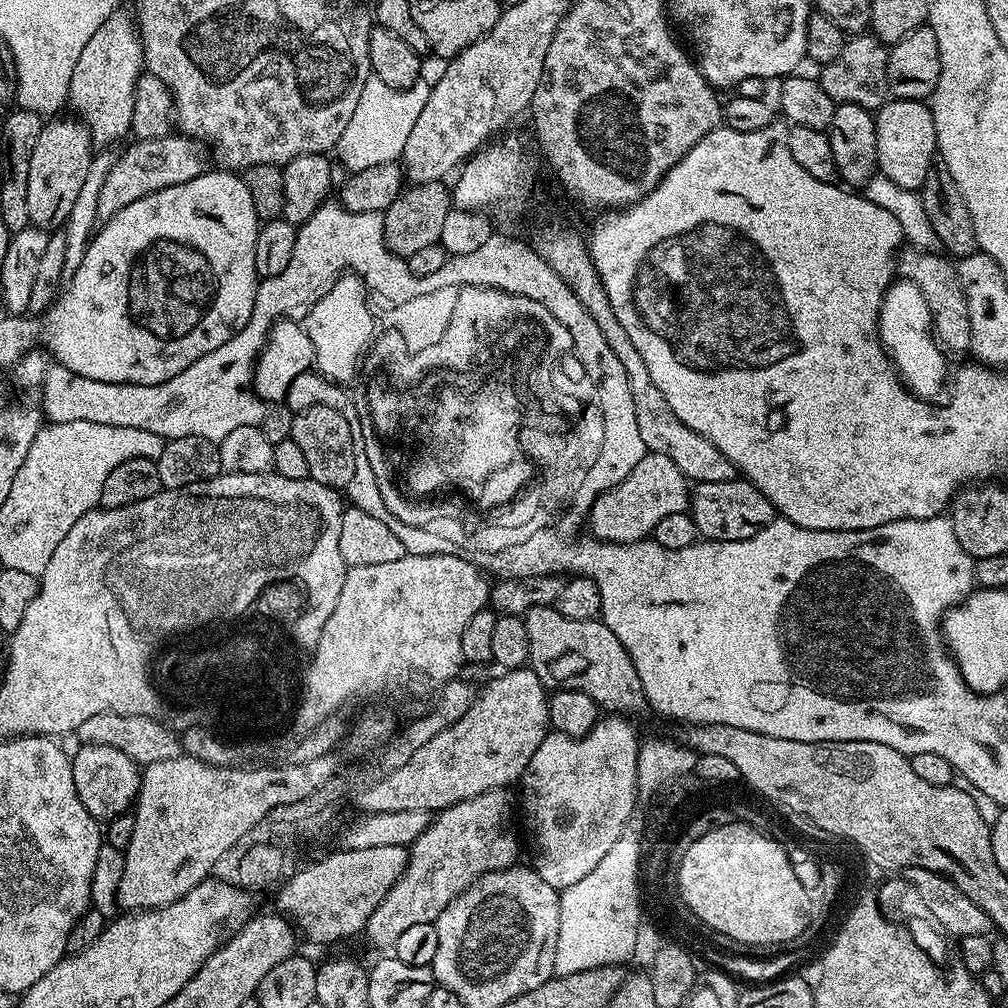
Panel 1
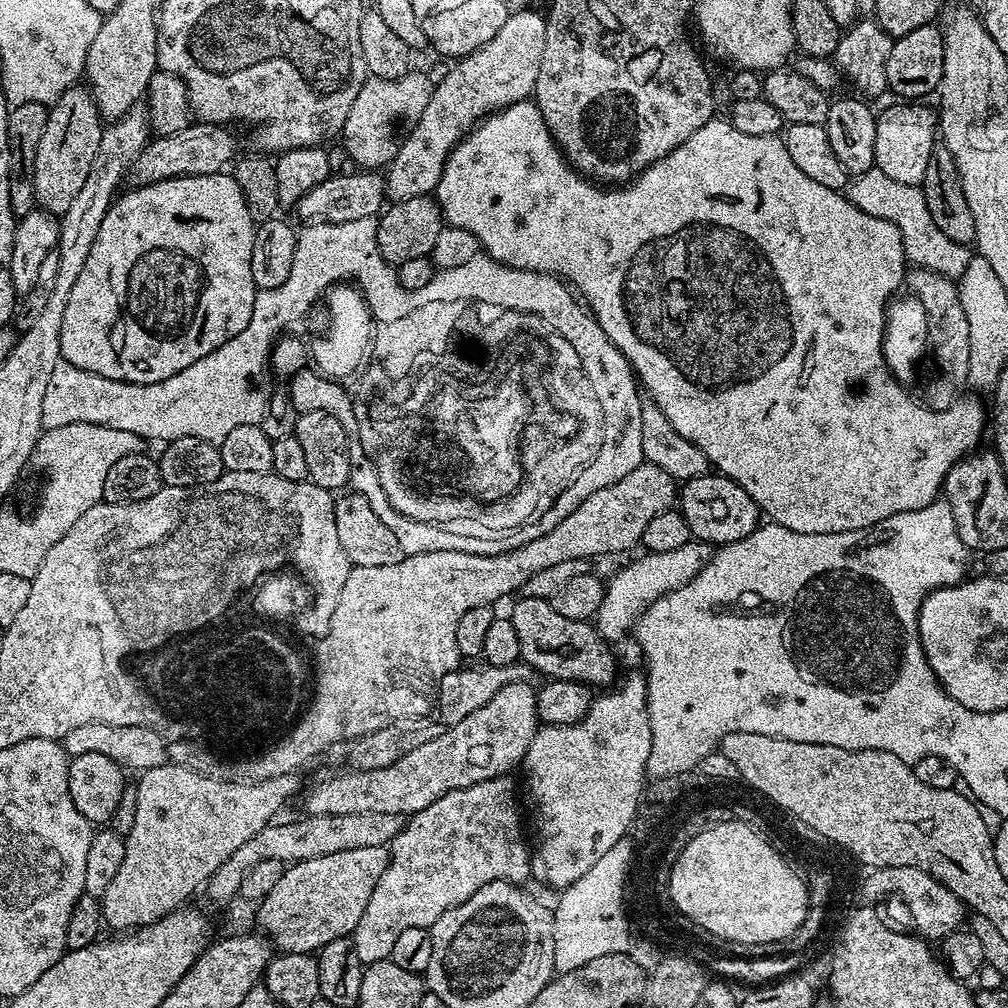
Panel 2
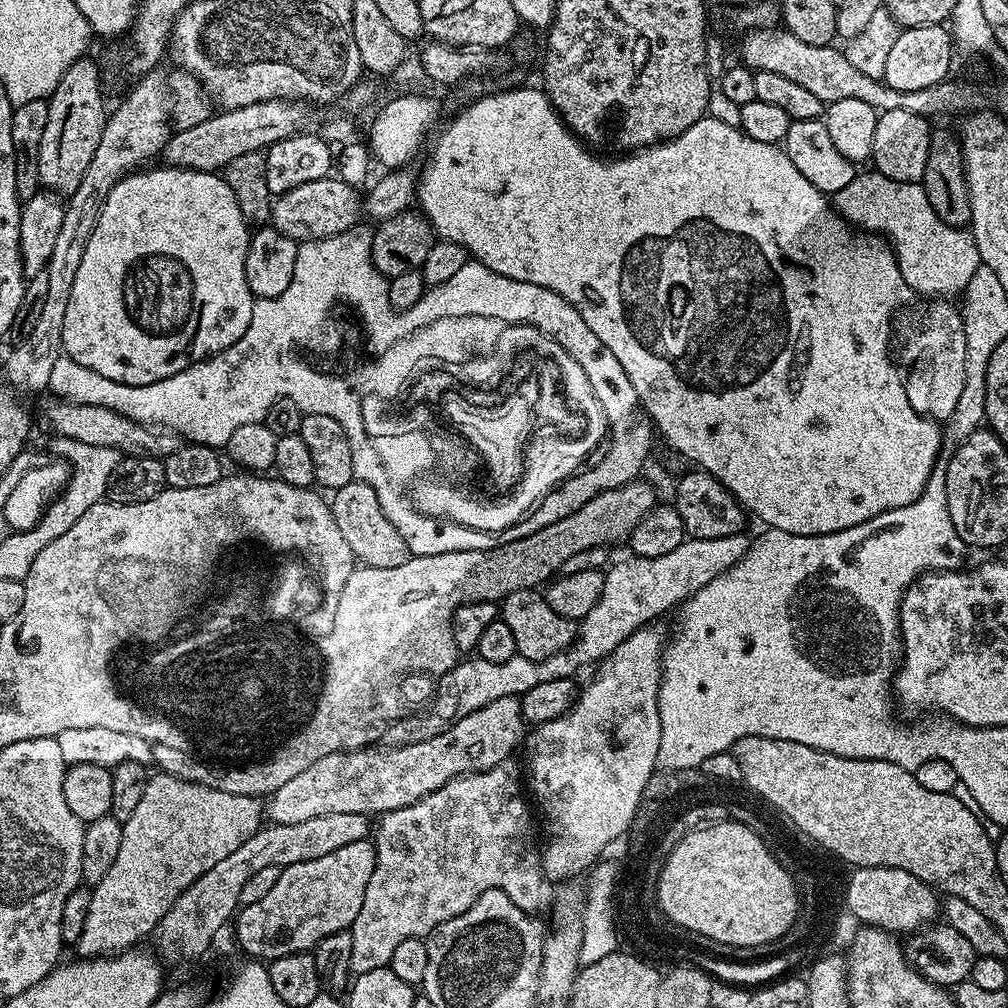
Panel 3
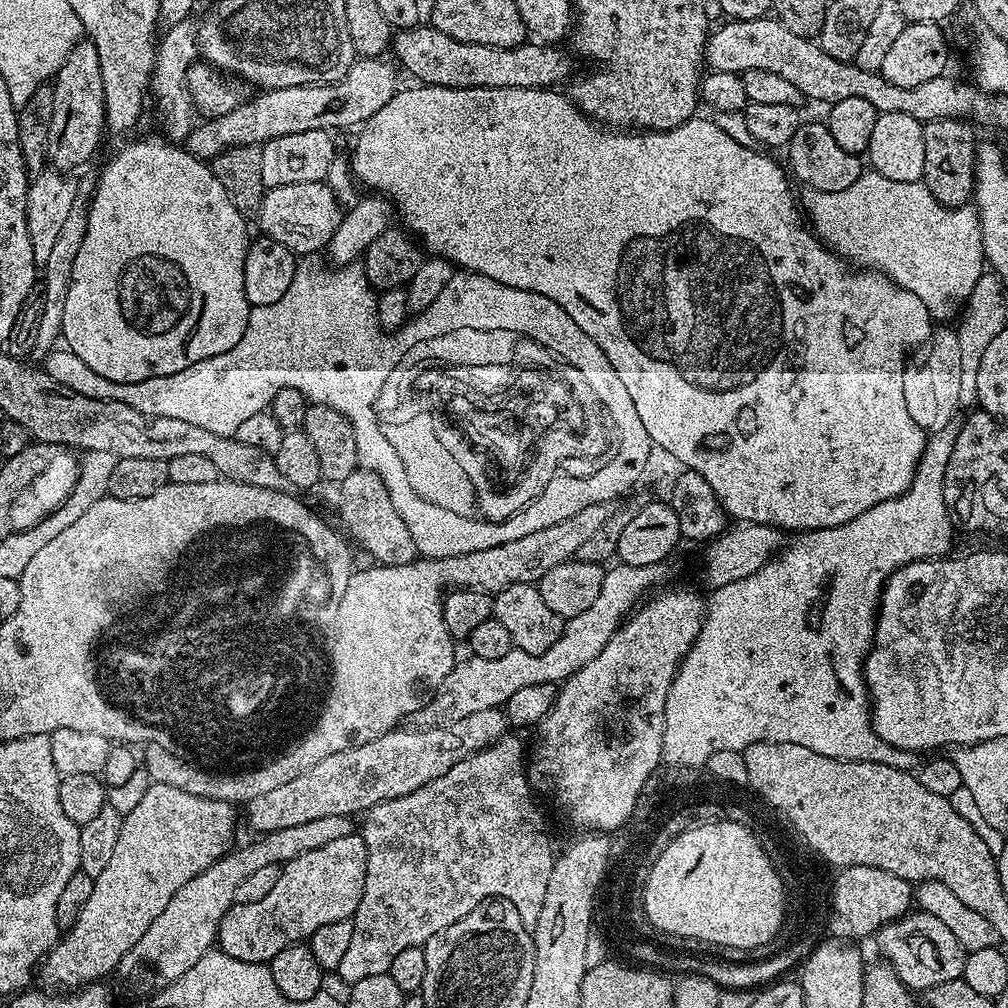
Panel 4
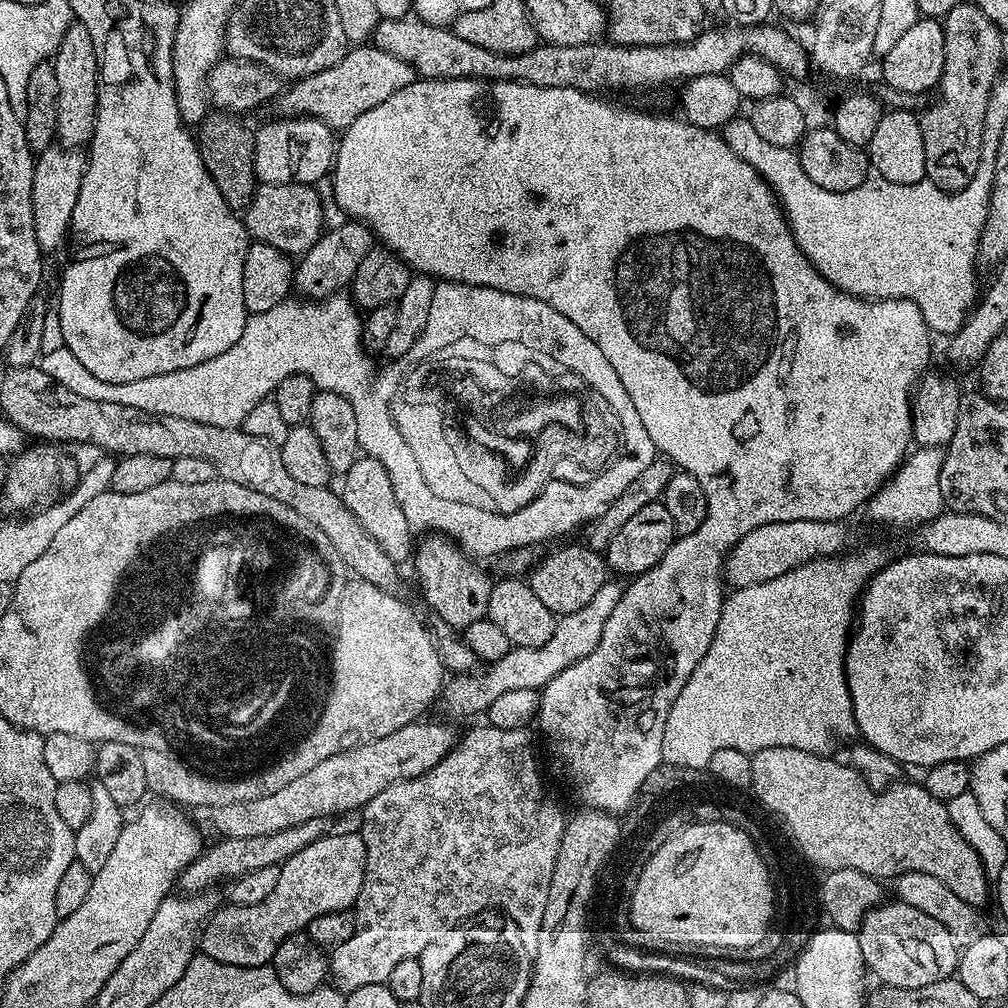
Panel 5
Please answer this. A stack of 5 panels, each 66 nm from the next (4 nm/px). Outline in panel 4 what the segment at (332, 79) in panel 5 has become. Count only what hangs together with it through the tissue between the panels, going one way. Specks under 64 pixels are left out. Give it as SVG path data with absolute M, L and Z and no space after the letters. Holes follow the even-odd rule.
M357 58L346 74L333 84L282 86L257 91L256 97L246 98L230 114L197 123L186 141L188 152L199 160L211 162L228 148L259 144L282 138L282 134L302 134L302 130L333 130L364 125L374 118L398 91L397 69L384 58Z

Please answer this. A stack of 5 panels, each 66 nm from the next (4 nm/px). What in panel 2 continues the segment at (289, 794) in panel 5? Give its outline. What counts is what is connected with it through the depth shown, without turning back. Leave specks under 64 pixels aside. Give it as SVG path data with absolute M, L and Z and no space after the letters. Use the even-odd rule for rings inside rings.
M528 682L507 684L486 702L486 706L474 710L474 714L462 718L453 728L445 733L430 738L430 742L422 742L410 754L405 754L390 766L381 768L363 768L352 772L336 772L333 776L320 776L303 793L303 811L310 816L325 816L326 814L363 814L366 810L375 810L381 814L398 814L402 817L413 816L415 812L426 810L430 802L442 798L450 790L458 790L466 786L474 786L478 782L486 782L490 778L507 776L513 770L519 769L524 762L524 755L534 738L538 721L536 719L536 688Z

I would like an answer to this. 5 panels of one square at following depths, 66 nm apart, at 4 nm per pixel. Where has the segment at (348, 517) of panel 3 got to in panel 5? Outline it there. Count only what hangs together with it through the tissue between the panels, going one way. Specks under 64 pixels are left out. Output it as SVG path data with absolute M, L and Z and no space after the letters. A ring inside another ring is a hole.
M360 454L350 470L342 476L342 482L344 504L350 514L358 518L360 525L384 547L392 560L403 562L407 556L409 559L414 552L414 533L410 522L406 522L406 514L402 514L402 506L398 506L394 482L390 482L386 466L382 466L382 462L378 462L373 456Z

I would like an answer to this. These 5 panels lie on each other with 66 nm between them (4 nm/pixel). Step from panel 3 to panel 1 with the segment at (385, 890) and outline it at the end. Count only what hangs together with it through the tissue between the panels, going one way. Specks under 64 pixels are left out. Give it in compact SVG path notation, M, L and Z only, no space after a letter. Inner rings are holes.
M503 788L486 790L486 794L478 794L469 800L460 800L449 808L442 808L429 819L426 830L410 845L407 861L400 877L392 884L392 889L382 898L382 902L374 914L366 922L363 935L376 948L391 949L395 945L398 934L409 926L431 924L465 892L474 881L480 880L488 872L497 872L503 868L511 868L517 863L516 855L520 852L520 840L516 837L516 824L512 821L512 800Z

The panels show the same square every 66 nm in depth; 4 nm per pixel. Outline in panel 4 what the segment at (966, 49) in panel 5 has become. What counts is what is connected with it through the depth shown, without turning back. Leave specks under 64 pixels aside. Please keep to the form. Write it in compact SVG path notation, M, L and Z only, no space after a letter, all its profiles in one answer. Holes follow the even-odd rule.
M930 120L924 124L926 166L923 184L942 206L963 208L973 199L976 183L977 129L967 120Z

